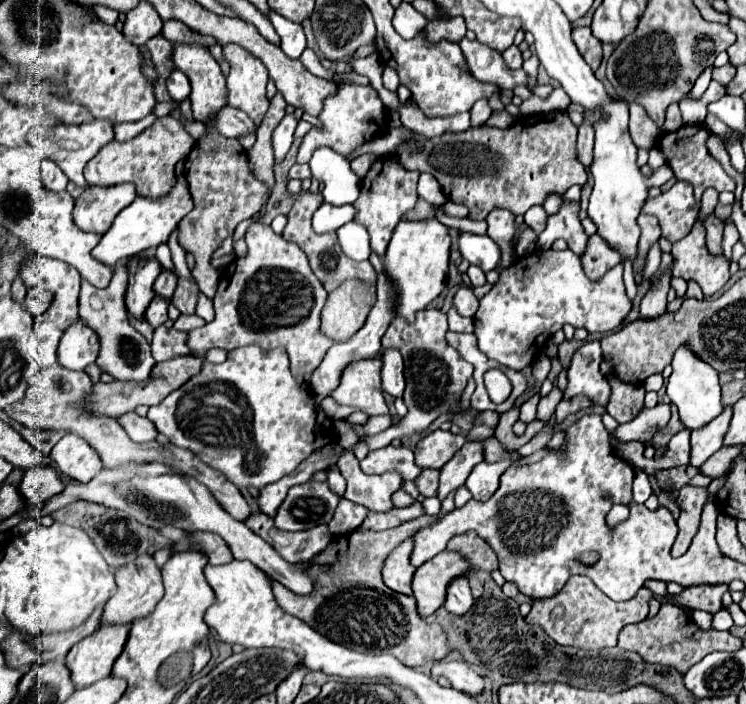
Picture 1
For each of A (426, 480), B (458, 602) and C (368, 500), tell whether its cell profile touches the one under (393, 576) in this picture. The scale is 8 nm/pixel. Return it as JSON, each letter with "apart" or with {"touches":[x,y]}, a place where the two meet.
{"A":"apart","B":"apart","C":"apart"}

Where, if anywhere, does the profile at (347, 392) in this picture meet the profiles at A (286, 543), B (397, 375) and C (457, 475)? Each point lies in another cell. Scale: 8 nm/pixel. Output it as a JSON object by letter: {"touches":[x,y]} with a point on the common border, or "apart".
{"A":"apart","B":{"touches":[380,371]},"C":"apart"}

